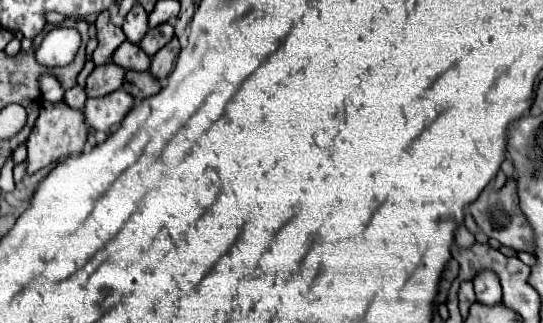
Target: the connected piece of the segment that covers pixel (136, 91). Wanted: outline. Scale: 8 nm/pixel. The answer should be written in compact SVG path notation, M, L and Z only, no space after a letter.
M130 70L130 72L126 72L122 88L140 102L148 96L158 94L160 92L160 82L150 72L132 72Z

